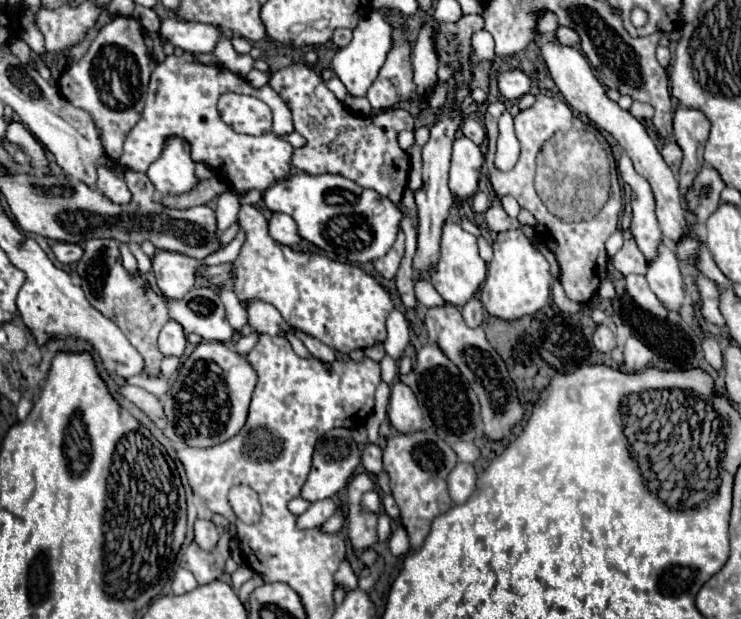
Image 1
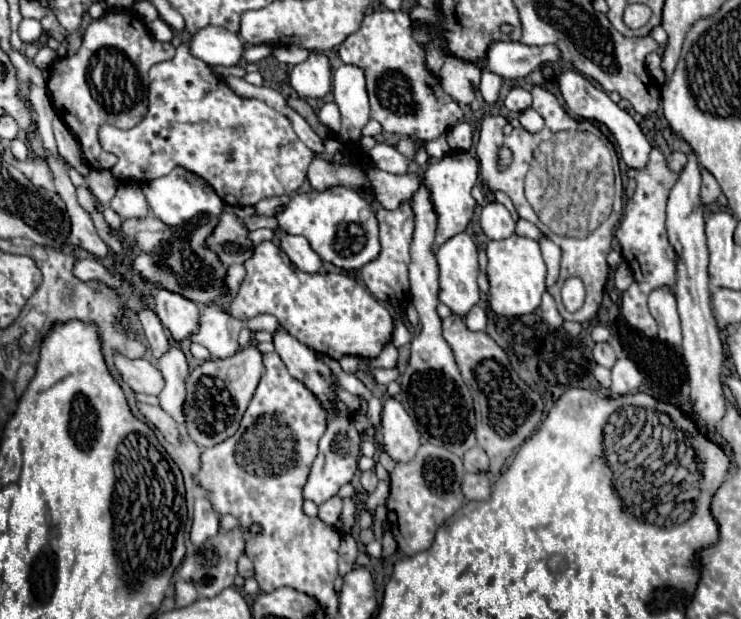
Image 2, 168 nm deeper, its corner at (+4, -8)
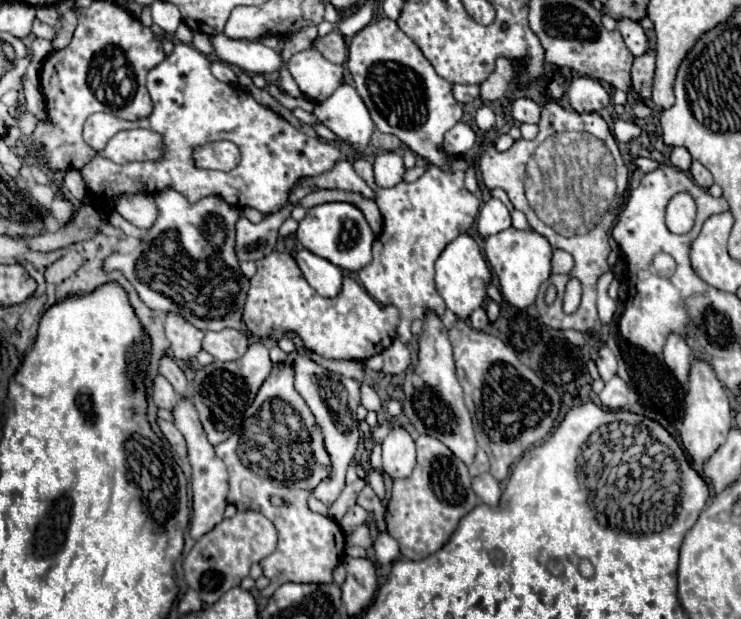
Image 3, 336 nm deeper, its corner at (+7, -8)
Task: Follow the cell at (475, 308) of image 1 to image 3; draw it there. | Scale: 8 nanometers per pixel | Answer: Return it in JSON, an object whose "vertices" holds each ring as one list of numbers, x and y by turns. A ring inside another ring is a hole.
{"vertices":[[480,306,476,308,472,314,470,314,470,324,476,328,476,330,484,330,488,326,488,316,486,316,486,310]]}

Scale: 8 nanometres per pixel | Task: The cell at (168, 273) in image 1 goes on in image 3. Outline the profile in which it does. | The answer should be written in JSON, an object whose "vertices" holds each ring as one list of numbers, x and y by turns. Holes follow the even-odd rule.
{"vertices":[[168,312,164,326,166,326,166,336,170,340,170,350,174,352,176,358,192,360,200,352,204,332,192,326,188,320,184,320,182,314]]}

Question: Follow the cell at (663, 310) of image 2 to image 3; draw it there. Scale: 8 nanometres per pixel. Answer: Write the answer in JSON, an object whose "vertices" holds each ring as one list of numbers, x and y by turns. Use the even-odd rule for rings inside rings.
{"vertices":[[674,332,668,334,664,350,662,350,662,358,664,358,666,366,676,374,680,384,684,384,688,380,690,354,692,354,692,350,688,348,688,344,682,336,676,336]]}

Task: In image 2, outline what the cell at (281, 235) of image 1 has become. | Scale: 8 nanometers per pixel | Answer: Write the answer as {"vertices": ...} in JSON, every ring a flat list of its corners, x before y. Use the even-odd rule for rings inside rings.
{"vertices":[[287,234,285,238,281,238,281,250,303,272,317,274,323,268,323,260,319,258,319,254,309,246,309,242,303,236]]}

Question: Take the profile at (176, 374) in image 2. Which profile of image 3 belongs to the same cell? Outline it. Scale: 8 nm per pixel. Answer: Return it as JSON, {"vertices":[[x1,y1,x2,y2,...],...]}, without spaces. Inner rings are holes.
{"vertices":[[180,398,176,408,172,408,174,424,182,432,188,444,188,460,192,466,192,520,190,520,190,536,198,540,208,534,220,520,224,518,226,508,226,492,228,492,228,472,224,462,214,454,214,446,206,440,206,432,198,420,198,412,190,398]]}

